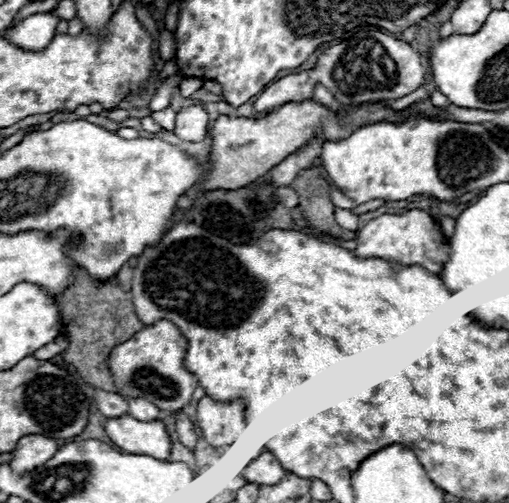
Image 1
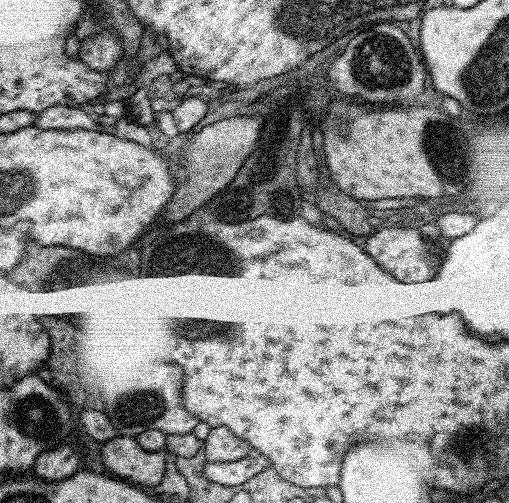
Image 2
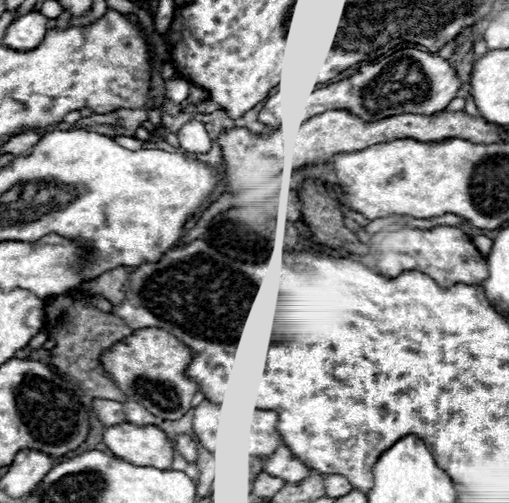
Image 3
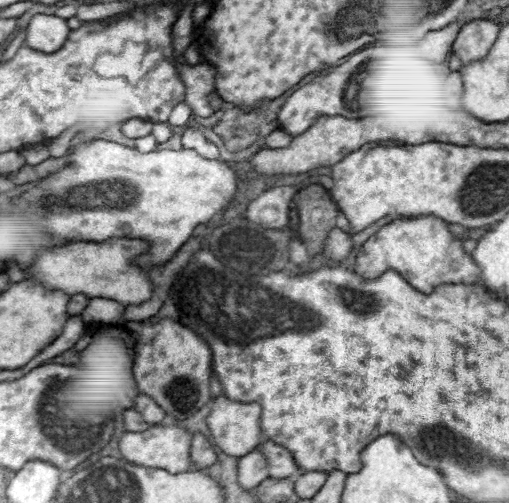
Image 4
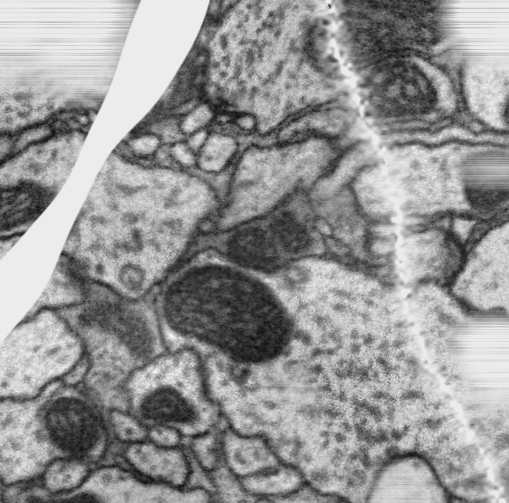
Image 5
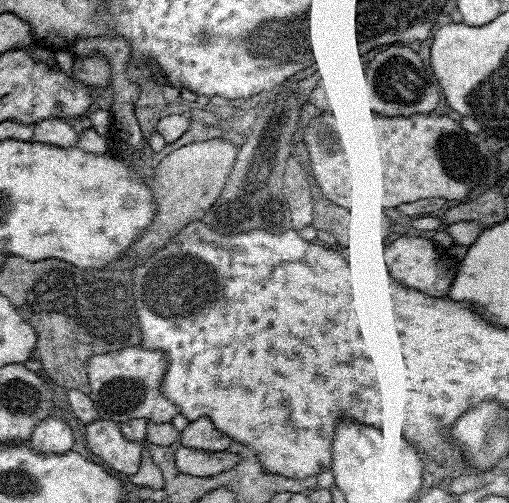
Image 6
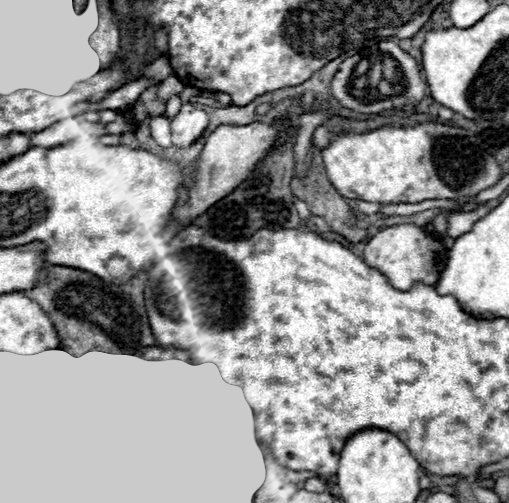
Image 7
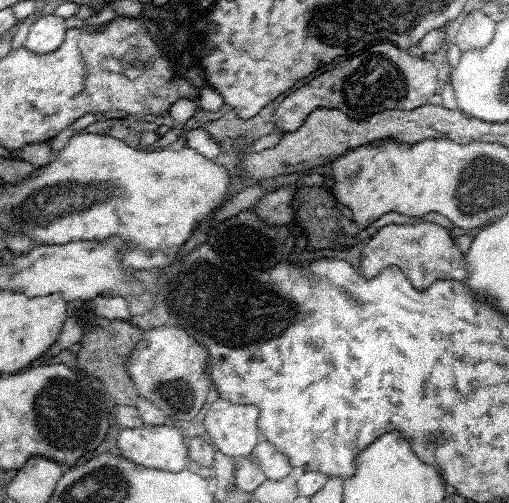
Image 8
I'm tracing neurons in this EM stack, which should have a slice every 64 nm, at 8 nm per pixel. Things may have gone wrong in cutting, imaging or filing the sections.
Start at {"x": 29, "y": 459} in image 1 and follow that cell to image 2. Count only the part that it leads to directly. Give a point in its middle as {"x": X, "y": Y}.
{"x": 63, "y": 462}

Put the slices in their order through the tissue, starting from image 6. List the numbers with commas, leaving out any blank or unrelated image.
6, 2, 7, 5, 1, 3, 8, 4

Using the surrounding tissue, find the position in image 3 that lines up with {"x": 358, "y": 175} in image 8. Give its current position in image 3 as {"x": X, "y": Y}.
{"x": 363, "y": 176}

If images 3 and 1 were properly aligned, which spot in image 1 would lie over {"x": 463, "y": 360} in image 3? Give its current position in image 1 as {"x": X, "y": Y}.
{"x": 444, "y": 364}

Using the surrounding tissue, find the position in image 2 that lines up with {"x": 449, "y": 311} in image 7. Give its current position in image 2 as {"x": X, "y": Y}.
{"x": 454, "y": 332}

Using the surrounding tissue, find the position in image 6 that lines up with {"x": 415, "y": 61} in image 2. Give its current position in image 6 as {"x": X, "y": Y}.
{"x": 430, "y": 82}

